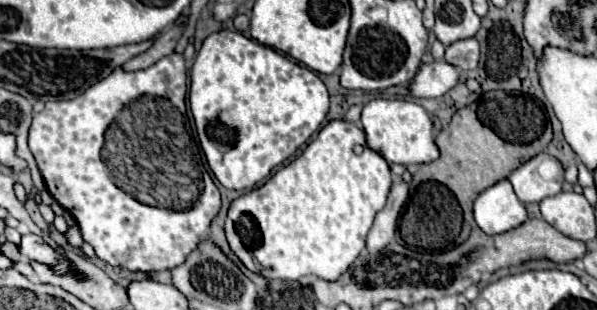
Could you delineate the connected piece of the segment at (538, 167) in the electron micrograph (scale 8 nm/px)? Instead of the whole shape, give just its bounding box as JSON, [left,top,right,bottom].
[507,153,563,205]

